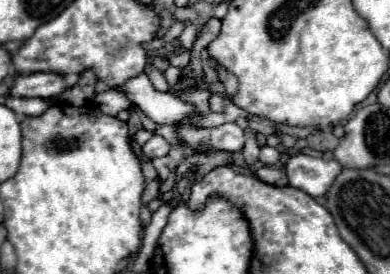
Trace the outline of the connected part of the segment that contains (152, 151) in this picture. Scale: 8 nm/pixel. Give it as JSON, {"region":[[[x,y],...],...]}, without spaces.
{"region":[[[153,135],[145,145],[143,145],[143,153],[149,157],[149,159],[155,159],[155,157],[165,157],[169,153],[171,145],[165,137],[161,135]]]}

